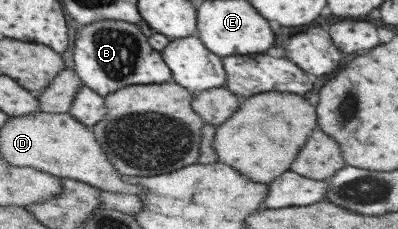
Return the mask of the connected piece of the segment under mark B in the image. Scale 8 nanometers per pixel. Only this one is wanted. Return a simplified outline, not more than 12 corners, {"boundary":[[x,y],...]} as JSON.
{"boundary":[[101,20],[73,40],[72,70],[101,97],[171,78],[136,25]]}

